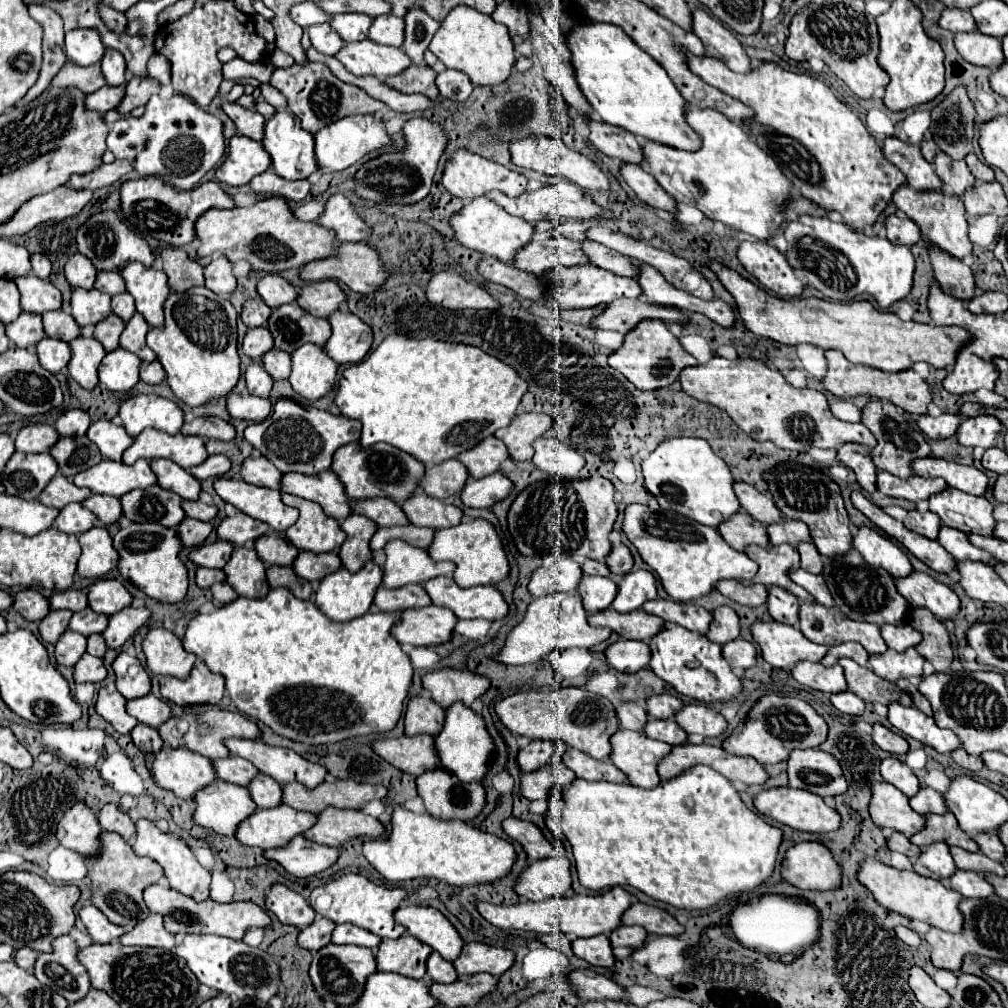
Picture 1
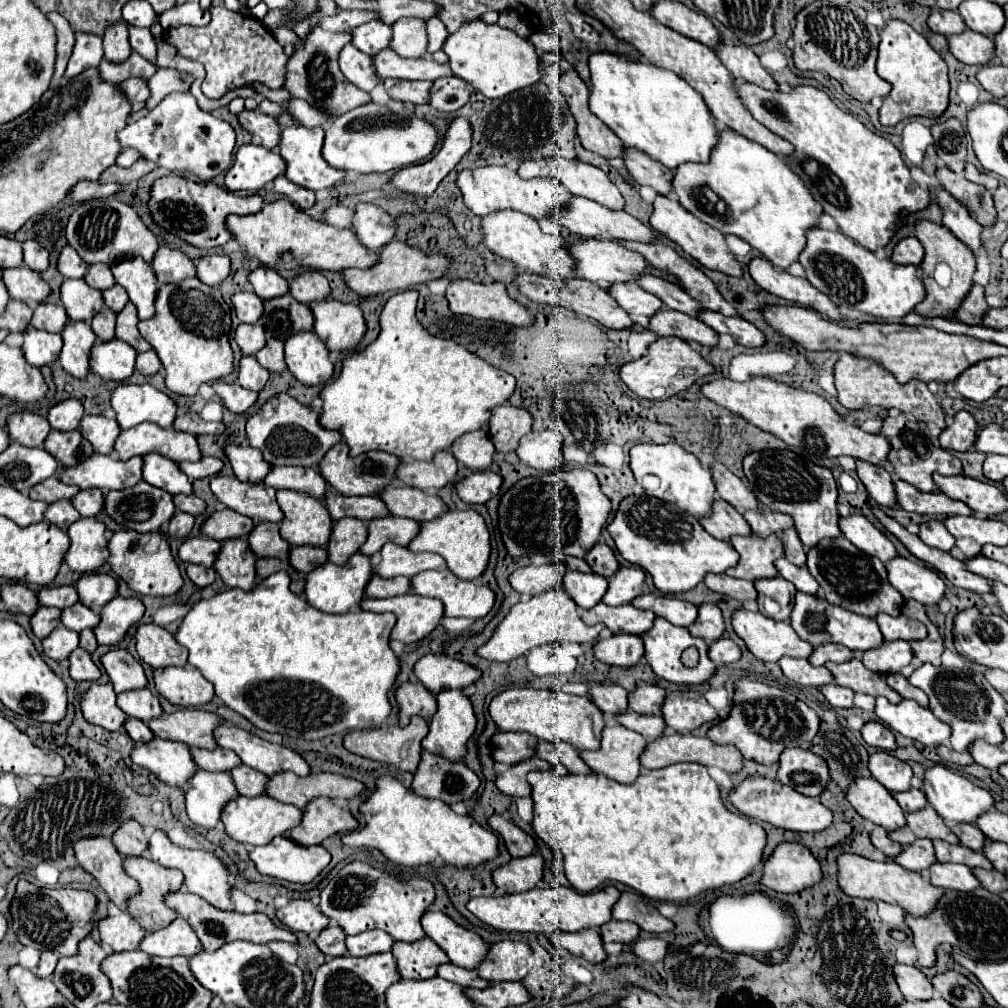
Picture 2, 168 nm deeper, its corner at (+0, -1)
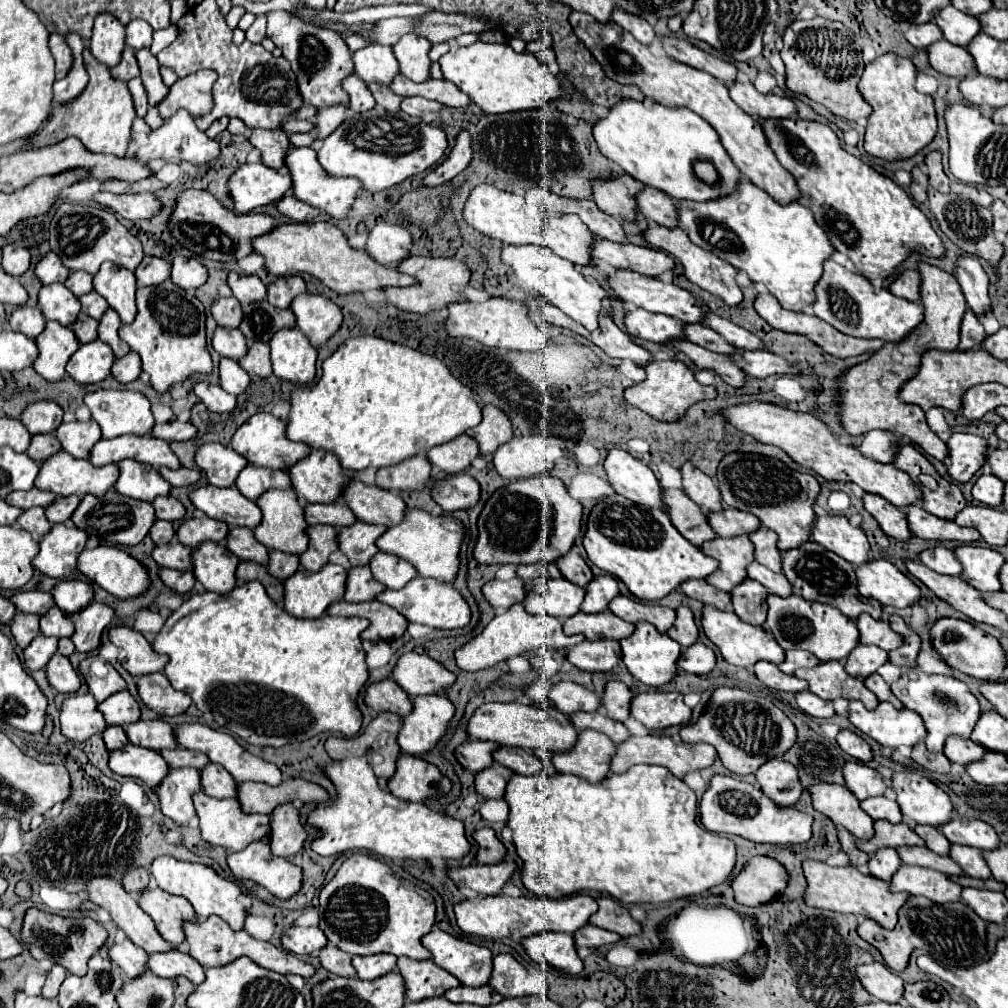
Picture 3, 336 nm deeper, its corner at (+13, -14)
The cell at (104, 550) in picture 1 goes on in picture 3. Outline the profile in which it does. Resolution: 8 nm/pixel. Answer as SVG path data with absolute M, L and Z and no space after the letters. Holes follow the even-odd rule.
M57 523L41 539L41 551L33 559L33 567L53 579L69 577L77 567L77 555L87 543L87 533L77 527Z

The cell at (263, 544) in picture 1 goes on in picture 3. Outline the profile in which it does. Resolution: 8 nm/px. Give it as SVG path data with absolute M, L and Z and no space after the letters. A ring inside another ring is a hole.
M233 527L229 529L227 535L227 547L233 555L237 555L241 561L255 561L261 565L267 565L269 561L269 551L267 547L263 547L251 529L247 527Z

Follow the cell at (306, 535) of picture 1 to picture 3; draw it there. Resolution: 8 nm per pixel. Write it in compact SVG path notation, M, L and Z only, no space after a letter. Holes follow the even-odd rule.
M269 489L257 499L259 509L263 511L261 523L255 527L255 537L259 543L263 543L267 549L277 549L283 553L295 553L301 555L301 551L307 549L307 535L305 535L305 519L303 519L303 507L297 503L297 495L293 489Z

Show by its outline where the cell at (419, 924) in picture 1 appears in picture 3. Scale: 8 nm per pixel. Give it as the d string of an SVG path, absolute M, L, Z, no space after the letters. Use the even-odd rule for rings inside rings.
M435 929L423 937L423 945L433 953L433 961L459 977L465 987L483 987L493 973L493 955L487 947L475 945L465 939L457 939L441 929Z

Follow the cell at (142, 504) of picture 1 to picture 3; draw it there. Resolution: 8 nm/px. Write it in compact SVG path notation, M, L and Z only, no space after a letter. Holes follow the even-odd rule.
M109 489L105 495L85 495L81 497L81 503L77 511L73 513L75 527L87 531L87 535L97 535L107 543L113 545L137 545L141 539L149 533L151 525L155 523L155 511L153 505L147 501L137 501L131 497L123 497L115 489Z

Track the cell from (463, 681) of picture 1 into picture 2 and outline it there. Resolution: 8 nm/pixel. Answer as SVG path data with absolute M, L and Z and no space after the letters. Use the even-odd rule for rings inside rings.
M446 654L422 656L414 666L414 674L432 694L440 694L442 690L464 690L482 676L478 668Z

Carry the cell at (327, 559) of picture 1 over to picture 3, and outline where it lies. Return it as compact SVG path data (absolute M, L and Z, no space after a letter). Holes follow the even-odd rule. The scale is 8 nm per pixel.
M269 551L269 573L277 579L287 579L291 577L297 567L299 567L299 557L297 555L289 555L289 553L281 553L281 551Z

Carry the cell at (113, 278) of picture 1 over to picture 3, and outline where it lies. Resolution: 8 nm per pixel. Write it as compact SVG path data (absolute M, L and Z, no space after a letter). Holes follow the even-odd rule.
M71 271L69 273L69 279L65 281L65 287L75 297L81 297L81 295L93 291L93 283L91 281L93 281L93 275L89 275L87 271Z

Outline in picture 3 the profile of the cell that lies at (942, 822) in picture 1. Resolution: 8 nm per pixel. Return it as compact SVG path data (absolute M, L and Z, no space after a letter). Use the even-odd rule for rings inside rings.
M875 821L875 835L867 841L855 841L861 851L873 855L881 847L899 847L899 845L925 845L925 841L905 823L889 823L889 821Z

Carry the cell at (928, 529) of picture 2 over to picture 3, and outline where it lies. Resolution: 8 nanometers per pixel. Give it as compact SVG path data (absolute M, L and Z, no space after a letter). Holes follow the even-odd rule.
M945 547L923 551L921 561L927 567L931 567L935 573L941 573L941 575L961 575L961 571L963 571L961 563L955 559L955 553Z

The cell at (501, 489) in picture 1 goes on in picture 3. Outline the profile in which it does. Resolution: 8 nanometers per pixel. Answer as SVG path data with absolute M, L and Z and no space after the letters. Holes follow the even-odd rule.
M457 473L433 485L431 497L443 511L469 509L479 501L479 483L469 473Z

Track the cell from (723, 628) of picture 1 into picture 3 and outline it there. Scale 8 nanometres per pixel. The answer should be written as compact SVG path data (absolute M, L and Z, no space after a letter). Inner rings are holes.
M681 605L681 607L677 607L675 613L677 613L677 619L675 619L675 623L671 625L671 629L667 631L667 635L685 649L685 647L697 643L699 631L697 631L697 625L695 625L695 621L693 621L693 613L691 613L689 607Z

